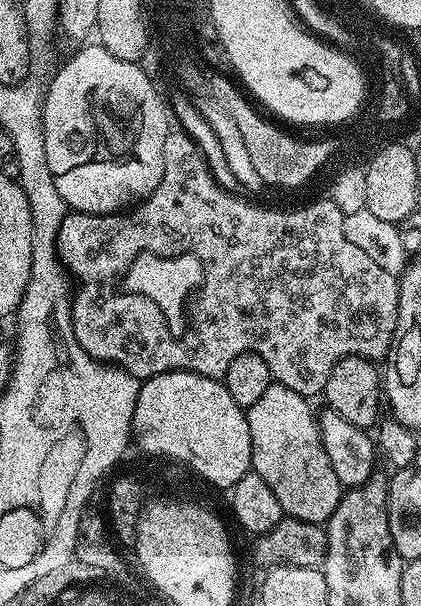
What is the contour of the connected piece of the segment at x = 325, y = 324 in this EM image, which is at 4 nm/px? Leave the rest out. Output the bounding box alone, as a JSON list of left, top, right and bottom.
[56,136,400,398]

